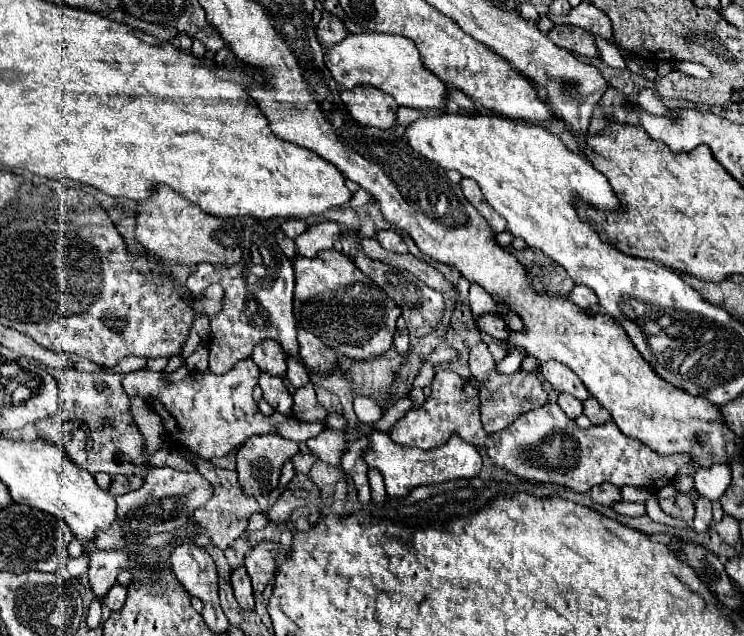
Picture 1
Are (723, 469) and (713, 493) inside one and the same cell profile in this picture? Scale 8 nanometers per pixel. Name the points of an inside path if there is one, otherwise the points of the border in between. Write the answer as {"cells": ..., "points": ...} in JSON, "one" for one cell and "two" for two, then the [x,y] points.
{"cells":"one","points":[[715,481]]}

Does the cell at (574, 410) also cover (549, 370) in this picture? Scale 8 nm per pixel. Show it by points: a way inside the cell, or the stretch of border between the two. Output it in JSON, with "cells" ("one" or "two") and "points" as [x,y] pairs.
{"cells":"two","points":[[560,393],[571,394],[571,396],[575,396],[575,398],[578,398],[583,403]]}

